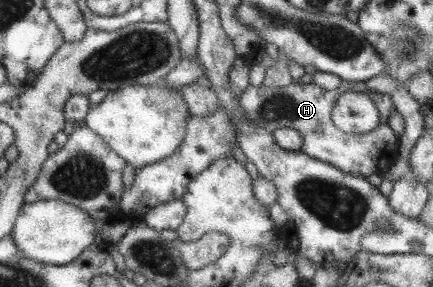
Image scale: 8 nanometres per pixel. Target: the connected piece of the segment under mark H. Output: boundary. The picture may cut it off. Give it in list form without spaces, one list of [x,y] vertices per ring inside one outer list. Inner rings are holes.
[[[292,81],[289,85],[285,87],[265,87],[263,85],[254,85],[251,83],[245,91],[239,92],[239,109],[243,110],[243,116],[253,122],[254,127],[258,129],[267,129],[270,133],[275,132],[275,129],[281,127],[289,127],[295,129],[301,136],[303,140],[303,145],[301,151],[305,155],[313,157],[313,159],[318,159],[319,161],[324,161],[334,165],[354,176],[366,177],[371,175],[371,173],[377,173],[384,177],[387,175],[391,166],[396,162],[397,157],[399,157],[399,139],[396,132],[389,125],[389,118],[393,115],[395,110],[399,110],[393,103],[392,97],[388,93],[379,93],[377,91],[369,90],[369,87],[364,85],[364,82],[345,82],[340,89],[326,90],[315,83],[299,83]],[[350,89],[358,90],[368,90],[369,96],[373,98],[373,102],[377,104],[377,109],[379,110],[379,125],[377,125],[374,131],[365,134],[345,134],[341,132],[332,122],[332,111],[333,102],[341,96],[343,91],[349,91]]]

